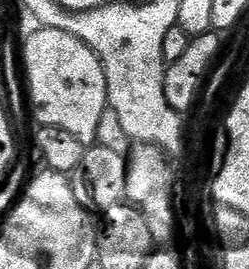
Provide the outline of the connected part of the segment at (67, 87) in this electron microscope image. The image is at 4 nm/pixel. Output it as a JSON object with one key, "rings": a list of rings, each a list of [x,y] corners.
{"rings":[[[37,27],[24,44],[24,64],[37,125],[54,125],[67,130],[86,146],[97,143],[98,123],[108,107],[107,78],[103,64],[72,34]]]}

